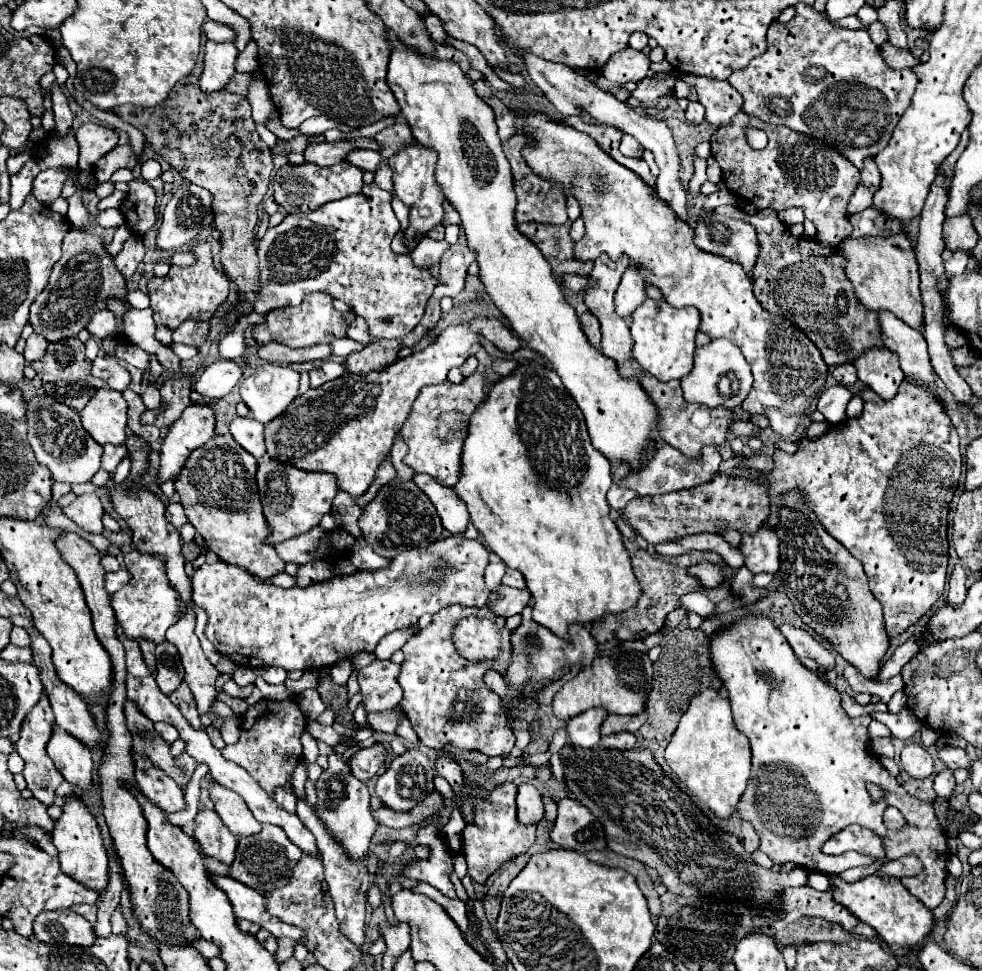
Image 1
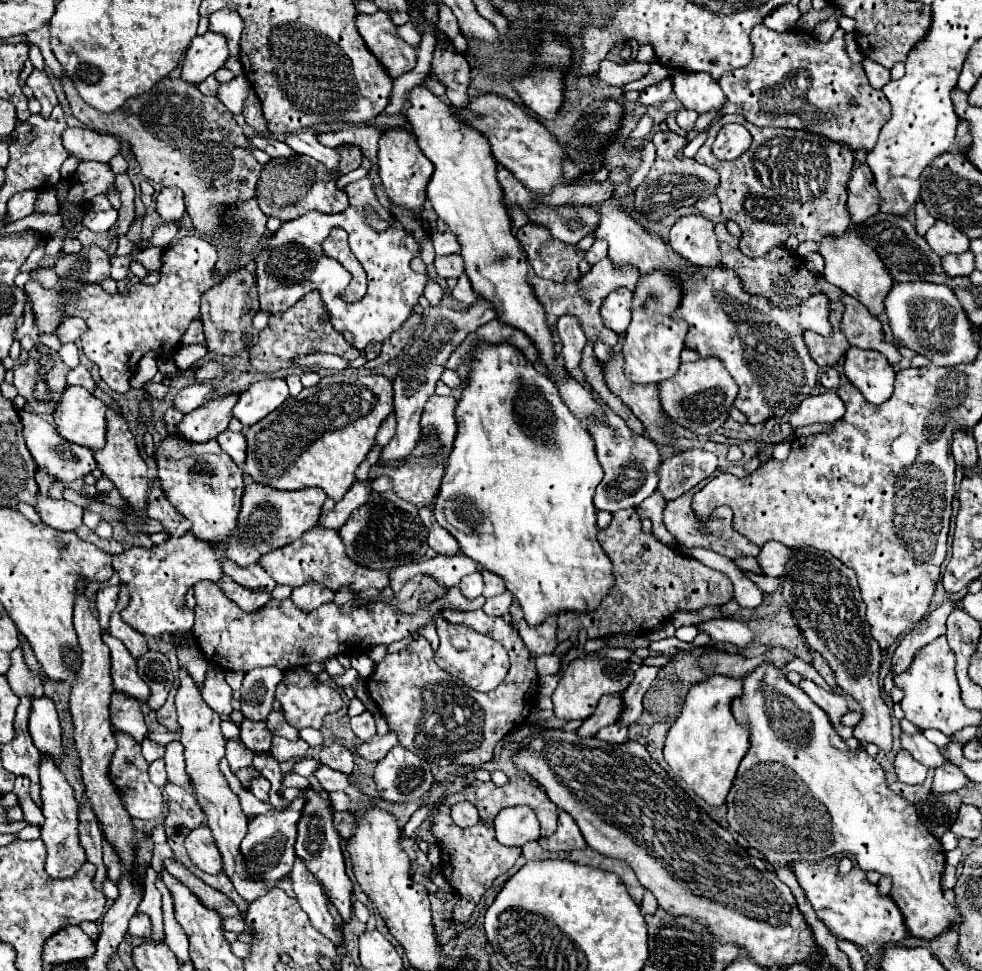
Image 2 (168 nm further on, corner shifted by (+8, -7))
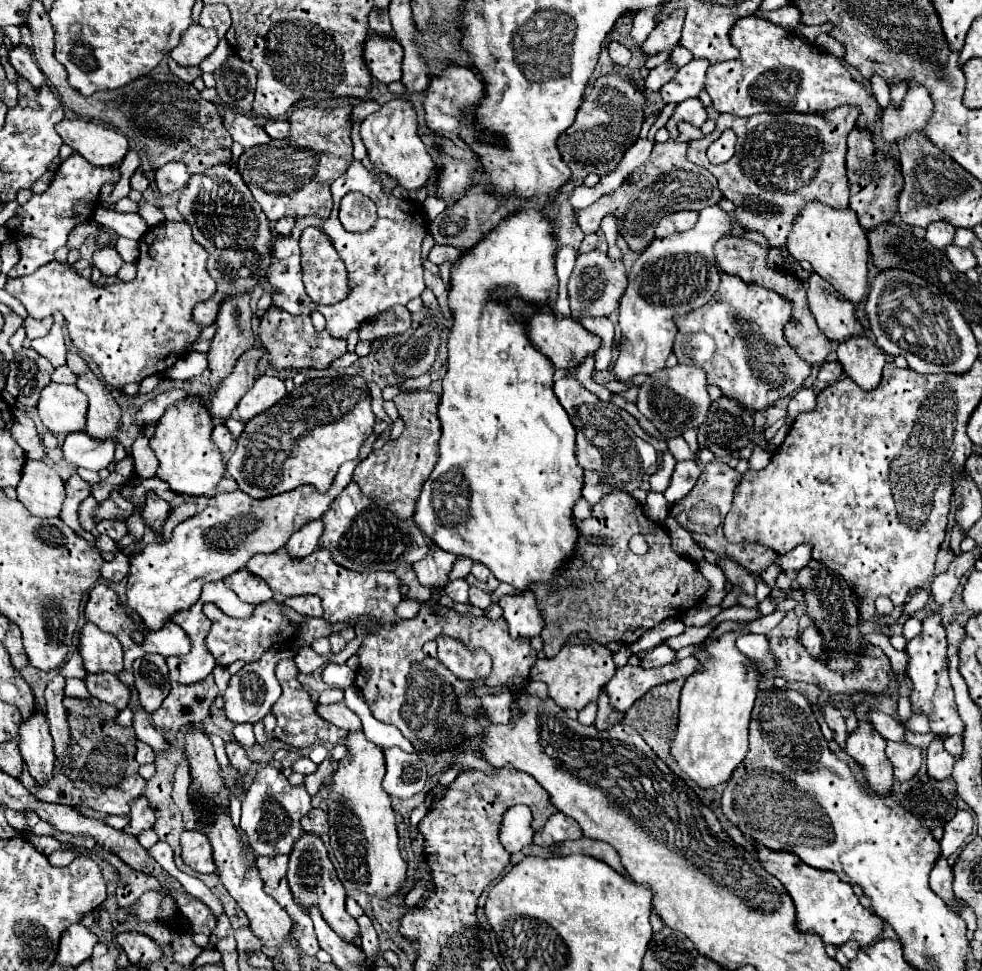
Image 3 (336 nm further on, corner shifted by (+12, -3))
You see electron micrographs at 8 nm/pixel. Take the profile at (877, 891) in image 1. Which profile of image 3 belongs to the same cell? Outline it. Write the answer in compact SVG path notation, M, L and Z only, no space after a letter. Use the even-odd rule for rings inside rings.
M752 841L752 845L756 847L760 865L780 883L784 883L788 895L792 897L796 907L796 927L800 931L816 933L826 945L844 945L846 941L870 945L882 933L884 921L864 909L858 897L852 893L852 887L848 883L842 883L832 871L812 869L810 865L804 865L800 857L788 851L772 851L768 847L756 845L756 841Z

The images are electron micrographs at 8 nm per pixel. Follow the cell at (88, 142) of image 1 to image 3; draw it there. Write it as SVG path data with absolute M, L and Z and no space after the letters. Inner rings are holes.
M64 119L56 125L56 131L94 167L118 165L128 153L128 139L122 133L88 119Z

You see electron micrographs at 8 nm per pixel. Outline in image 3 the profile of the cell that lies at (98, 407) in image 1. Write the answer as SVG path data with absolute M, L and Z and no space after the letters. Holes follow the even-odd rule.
M48 383L38 399L38 415L54 435L84 431L88 399L76 385Z

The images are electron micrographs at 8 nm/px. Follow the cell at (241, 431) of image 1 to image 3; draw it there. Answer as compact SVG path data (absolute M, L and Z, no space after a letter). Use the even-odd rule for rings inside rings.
M218 423L212 431L212 441L220 449L220 453L232 453L232 435L224 423Z

